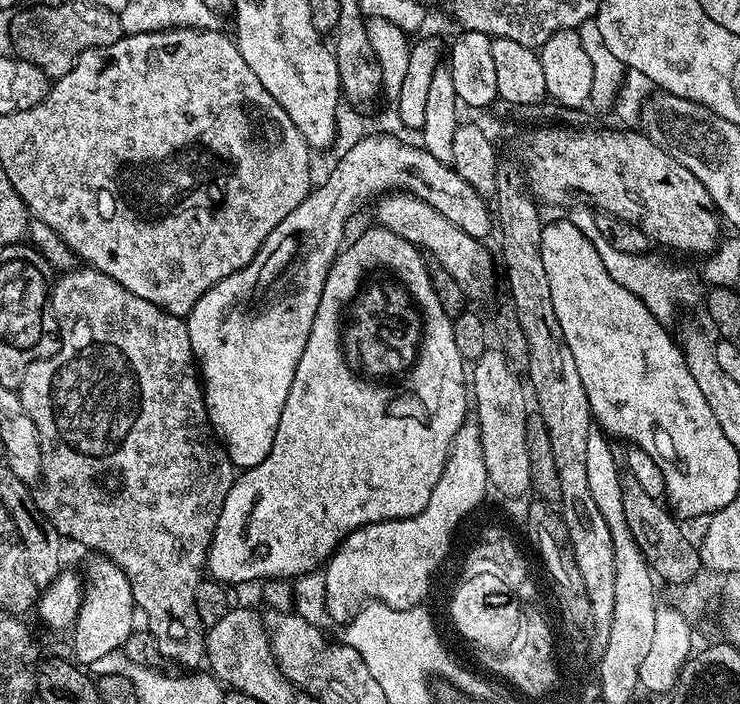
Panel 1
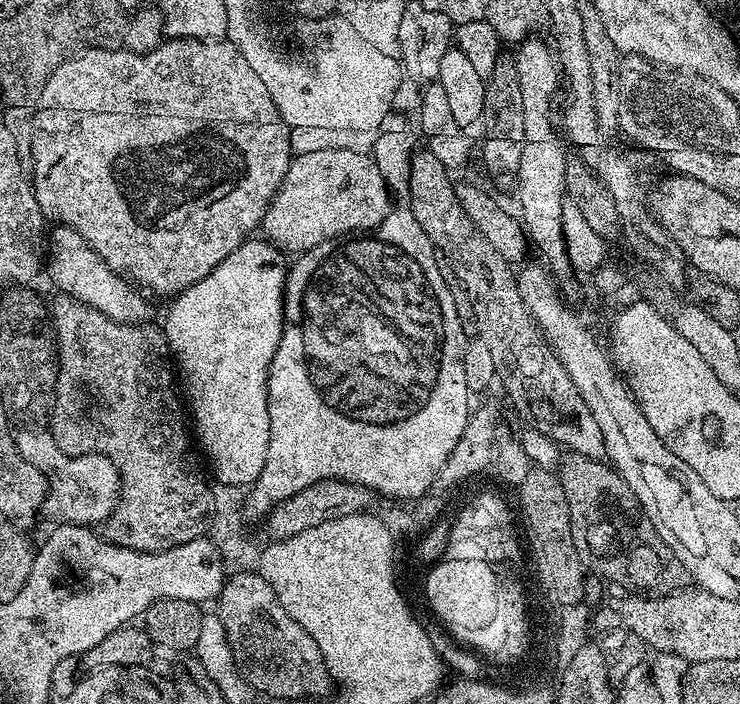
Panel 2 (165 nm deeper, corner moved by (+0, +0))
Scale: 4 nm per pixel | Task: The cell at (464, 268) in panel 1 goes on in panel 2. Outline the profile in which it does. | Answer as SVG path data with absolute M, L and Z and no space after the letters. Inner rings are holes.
M337 148L314 150L299 153L293 159L282 186L276 191L276 197L270 202L268 213L264 215L262 232L285 253L299 254L309 252L311 248L327 240L348 238L353 234L367 234L382 223L389 211L388 180L369 153Z

